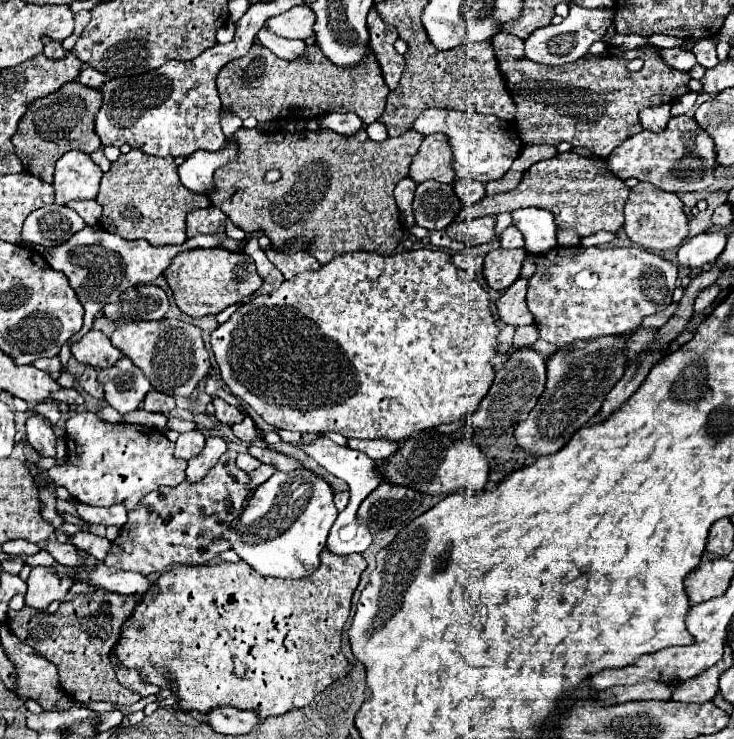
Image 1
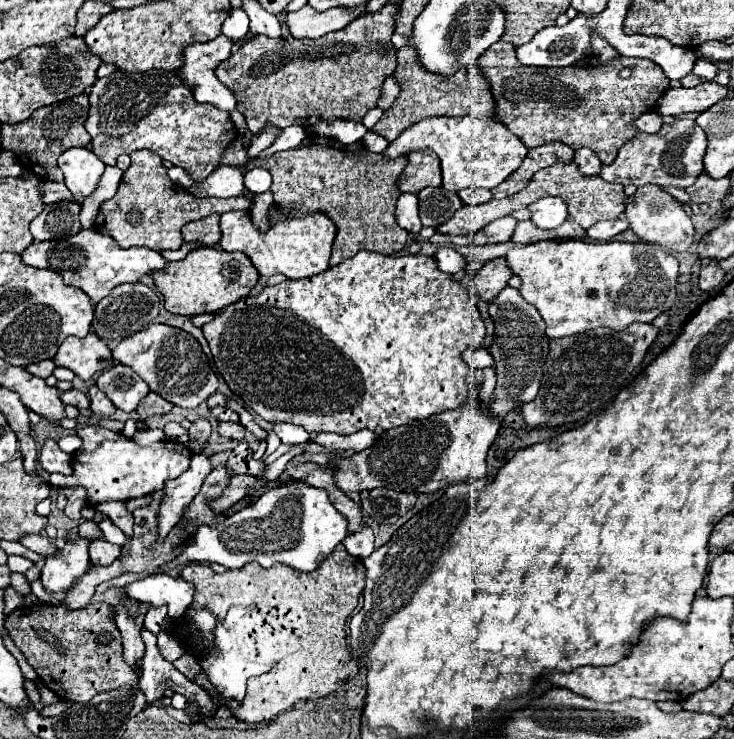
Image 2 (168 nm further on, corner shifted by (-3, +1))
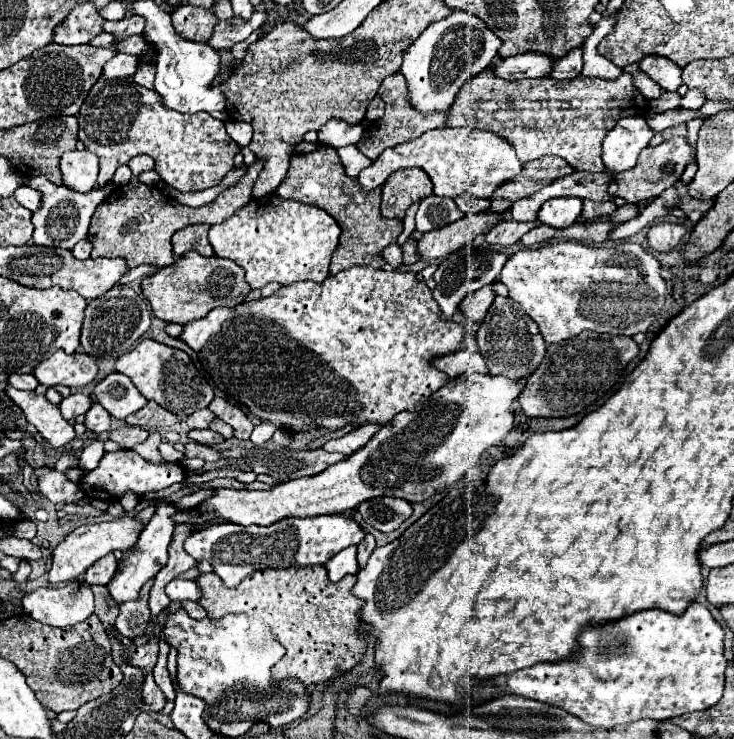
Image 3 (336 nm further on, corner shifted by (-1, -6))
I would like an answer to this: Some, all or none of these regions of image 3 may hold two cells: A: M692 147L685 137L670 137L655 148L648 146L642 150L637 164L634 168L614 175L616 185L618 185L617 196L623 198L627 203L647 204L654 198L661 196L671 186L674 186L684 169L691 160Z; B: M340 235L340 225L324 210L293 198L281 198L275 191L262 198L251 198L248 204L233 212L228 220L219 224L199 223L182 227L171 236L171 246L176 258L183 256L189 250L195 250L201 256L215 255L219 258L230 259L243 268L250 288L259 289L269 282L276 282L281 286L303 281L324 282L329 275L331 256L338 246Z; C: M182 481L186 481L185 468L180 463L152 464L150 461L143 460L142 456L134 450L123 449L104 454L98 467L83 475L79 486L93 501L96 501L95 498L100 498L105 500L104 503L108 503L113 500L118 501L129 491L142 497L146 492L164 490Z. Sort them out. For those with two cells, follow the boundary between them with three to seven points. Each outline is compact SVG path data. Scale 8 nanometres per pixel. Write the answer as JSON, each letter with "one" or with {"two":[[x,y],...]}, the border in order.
{"A":"one","B":{"two":[[210,225],[207,231],[207,239],[214,254]]},"C":"one"}

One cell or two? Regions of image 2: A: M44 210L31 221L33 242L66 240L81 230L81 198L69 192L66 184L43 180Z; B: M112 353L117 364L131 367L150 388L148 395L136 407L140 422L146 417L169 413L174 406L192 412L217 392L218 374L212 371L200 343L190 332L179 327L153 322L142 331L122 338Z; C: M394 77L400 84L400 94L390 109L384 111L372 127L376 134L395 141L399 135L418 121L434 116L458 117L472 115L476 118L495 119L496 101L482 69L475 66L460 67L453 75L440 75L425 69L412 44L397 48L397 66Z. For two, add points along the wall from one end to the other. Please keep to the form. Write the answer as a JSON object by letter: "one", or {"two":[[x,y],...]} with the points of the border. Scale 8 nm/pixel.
{"A":{"two":[[80,202],[60,200],[45,204]]},"B":{"two":[[150,390],[157,392],[175,405]]},"C":"one"}

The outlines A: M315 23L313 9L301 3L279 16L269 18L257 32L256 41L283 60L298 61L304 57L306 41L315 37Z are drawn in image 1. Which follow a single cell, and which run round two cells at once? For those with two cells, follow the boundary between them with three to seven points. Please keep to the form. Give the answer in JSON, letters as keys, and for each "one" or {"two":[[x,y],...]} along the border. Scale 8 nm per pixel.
{"A":{"two":[[266,24],[277,35],[297,40],[303,39],[305,41]]}}

